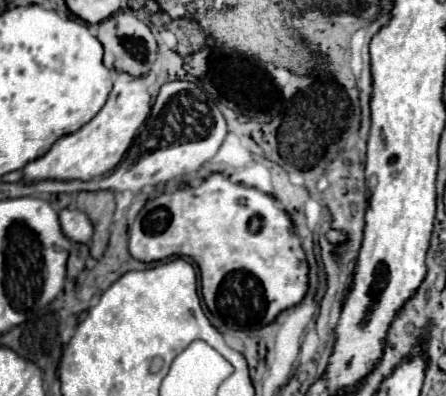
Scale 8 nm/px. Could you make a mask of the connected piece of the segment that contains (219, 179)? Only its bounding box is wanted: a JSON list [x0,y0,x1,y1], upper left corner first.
[129,174,309,330]

